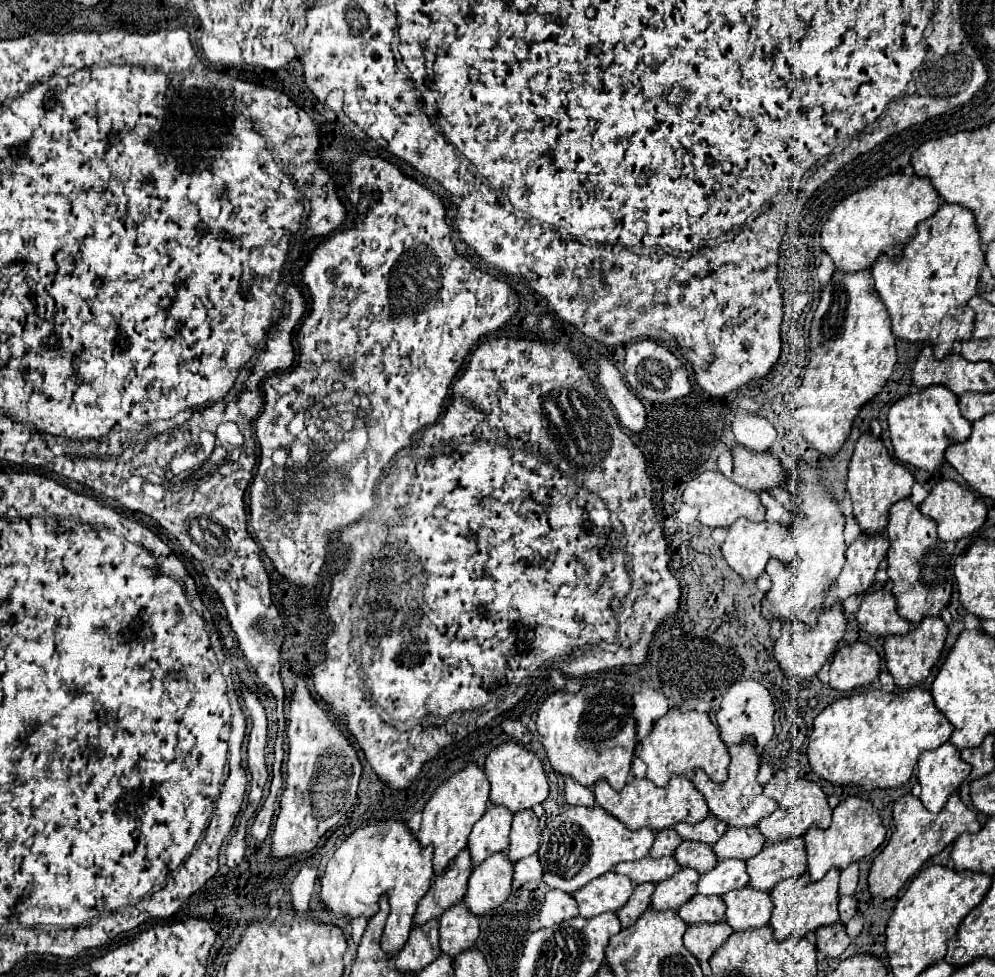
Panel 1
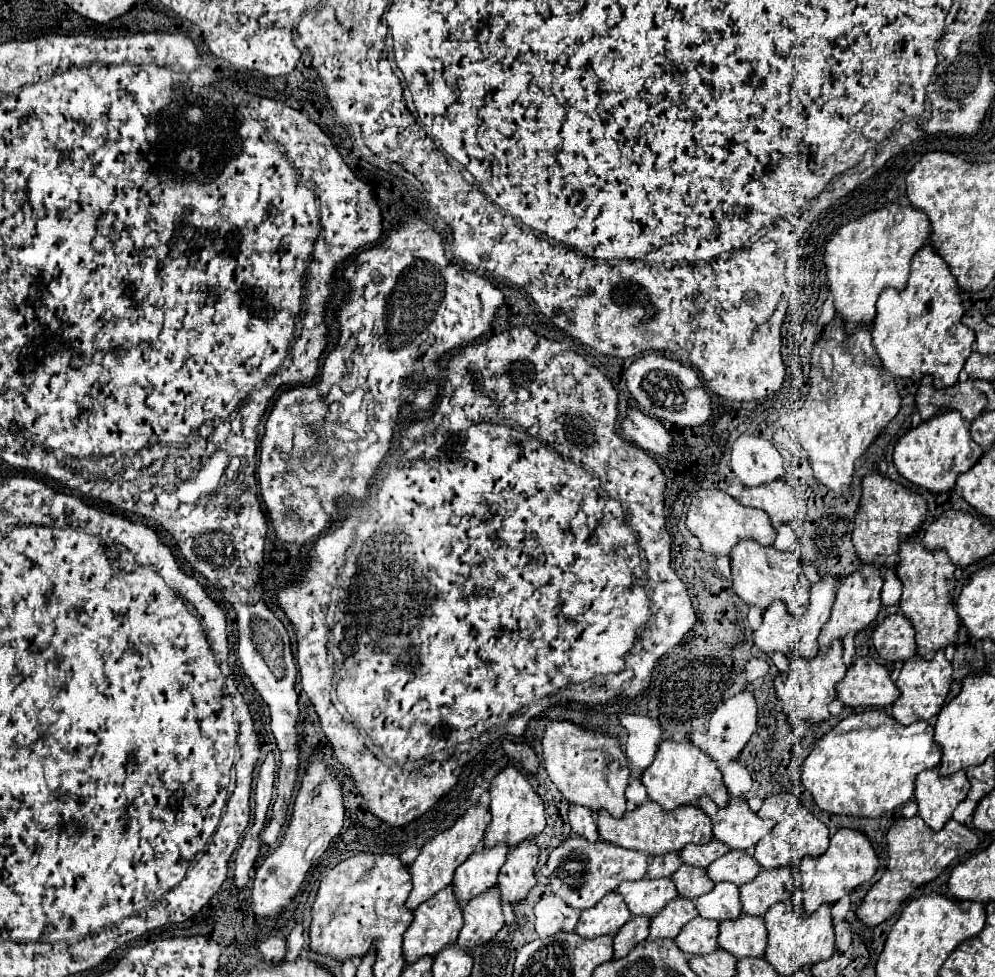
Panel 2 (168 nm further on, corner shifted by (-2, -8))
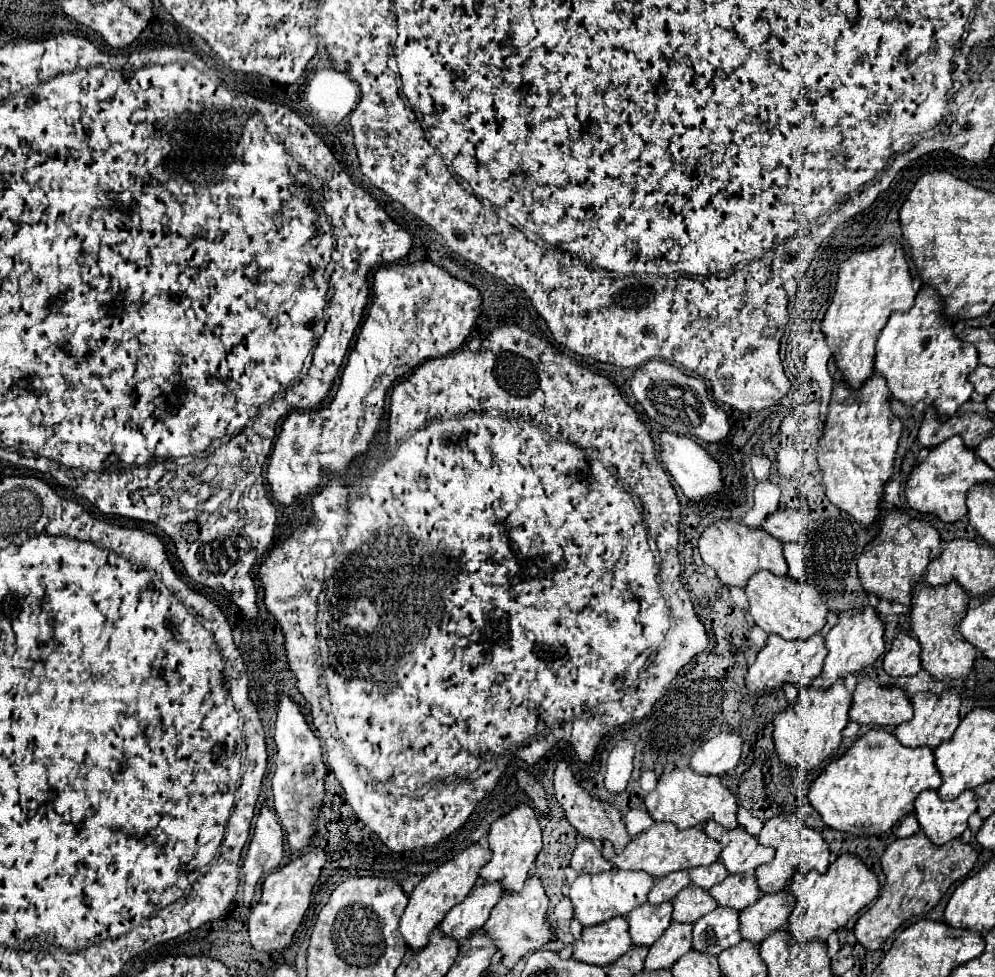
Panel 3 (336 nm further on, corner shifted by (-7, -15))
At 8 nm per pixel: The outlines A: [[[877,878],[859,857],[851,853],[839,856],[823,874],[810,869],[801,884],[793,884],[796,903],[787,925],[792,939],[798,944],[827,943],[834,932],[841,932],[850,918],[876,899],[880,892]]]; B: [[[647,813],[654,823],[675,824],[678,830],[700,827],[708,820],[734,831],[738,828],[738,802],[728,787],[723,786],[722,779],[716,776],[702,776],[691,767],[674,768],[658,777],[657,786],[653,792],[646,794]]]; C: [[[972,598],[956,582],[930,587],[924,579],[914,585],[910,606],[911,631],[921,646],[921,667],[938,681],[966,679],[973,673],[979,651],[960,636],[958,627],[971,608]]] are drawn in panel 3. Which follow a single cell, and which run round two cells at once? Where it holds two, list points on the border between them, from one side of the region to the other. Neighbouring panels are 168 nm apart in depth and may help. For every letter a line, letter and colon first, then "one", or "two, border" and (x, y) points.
A: one
B: one
C: one

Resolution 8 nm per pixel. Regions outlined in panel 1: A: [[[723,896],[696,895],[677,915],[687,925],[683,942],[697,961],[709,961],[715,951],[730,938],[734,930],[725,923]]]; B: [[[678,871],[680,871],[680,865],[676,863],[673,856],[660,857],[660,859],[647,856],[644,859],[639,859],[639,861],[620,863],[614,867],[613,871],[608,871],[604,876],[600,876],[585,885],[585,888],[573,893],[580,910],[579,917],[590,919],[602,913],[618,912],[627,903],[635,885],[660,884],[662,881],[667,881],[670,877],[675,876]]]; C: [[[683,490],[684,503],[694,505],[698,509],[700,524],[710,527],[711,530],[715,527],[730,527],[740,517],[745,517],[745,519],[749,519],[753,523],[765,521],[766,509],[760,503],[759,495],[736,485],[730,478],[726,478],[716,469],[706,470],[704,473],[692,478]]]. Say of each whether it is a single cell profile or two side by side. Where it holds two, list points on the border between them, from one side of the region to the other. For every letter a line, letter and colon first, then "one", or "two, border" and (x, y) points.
A: two, border (724, 921), (704, 922), (687, 926)
B: two, border (613, 872), (625, 875), (634, 886)
C: one

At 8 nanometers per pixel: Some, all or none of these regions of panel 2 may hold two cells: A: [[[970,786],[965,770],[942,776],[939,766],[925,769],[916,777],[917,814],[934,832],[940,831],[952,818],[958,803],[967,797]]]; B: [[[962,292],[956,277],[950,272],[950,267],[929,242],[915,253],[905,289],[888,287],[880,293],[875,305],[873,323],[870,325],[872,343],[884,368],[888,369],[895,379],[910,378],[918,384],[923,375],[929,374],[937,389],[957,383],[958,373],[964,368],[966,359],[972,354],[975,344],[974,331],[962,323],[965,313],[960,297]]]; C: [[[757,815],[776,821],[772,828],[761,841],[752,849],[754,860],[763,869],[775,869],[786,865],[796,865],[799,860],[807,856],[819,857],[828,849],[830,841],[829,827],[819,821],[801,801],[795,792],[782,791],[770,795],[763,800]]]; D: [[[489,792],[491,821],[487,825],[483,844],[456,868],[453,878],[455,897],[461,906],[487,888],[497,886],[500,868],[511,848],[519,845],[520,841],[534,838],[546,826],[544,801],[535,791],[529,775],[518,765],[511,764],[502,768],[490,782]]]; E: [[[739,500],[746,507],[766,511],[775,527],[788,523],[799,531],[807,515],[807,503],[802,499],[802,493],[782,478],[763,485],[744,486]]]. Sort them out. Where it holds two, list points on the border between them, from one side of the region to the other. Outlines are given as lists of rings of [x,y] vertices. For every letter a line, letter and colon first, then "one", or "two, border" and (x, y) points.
A: one
B: one
C: one
D: two, border (482, 845), (491, 846), (497, 842), (502, 842), (510, 848)
E: one

